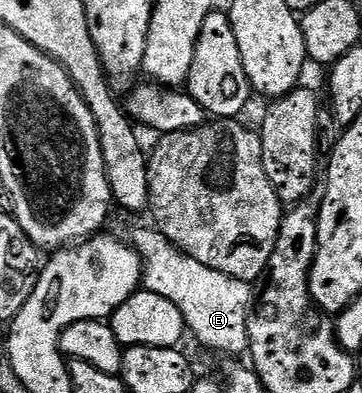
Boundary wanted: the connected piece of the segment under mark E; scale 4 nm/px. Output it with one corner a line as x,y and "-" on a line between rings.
138,232
132,239
132,247
142,260
142,284
152,294
171,300
183,314
187,329
206,348
223,352
226,356
238,356
249,349
248,310
252,299
251,281
232,278
196,262
187,252
175,248
163,232

